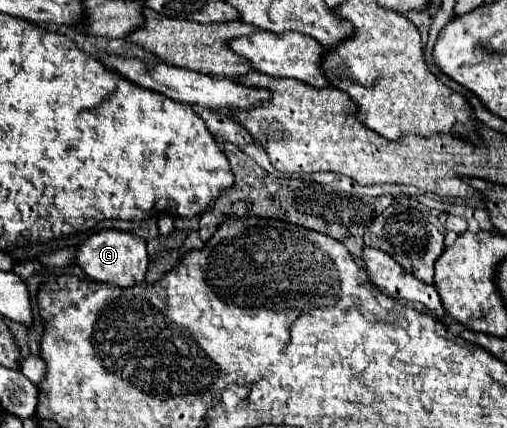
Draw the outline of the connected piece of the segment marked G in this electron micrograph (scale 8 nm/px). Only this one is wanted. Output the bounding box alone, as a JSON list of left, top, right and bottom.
[74,230,148,286]

